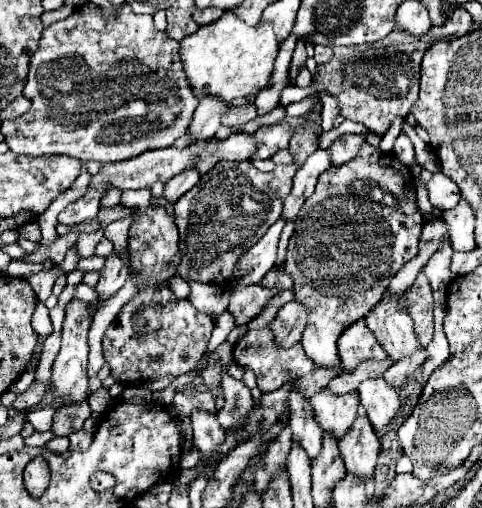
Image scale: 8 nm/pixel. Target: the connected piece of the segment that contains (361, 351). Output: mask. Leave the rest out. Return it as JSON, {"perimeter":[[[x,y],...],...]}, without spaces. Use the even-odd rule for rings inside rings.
{"perimeter":[[[364,319],[356,321],[356,325],[350,325],[342,333],[342,337],[338,341],[338,349],[340,349],[342,367],[346,371],[356,369],[362,361],[384,361],[384,359],[388,359],[388,353],[380,347],[376,337],[366,329]]]}

